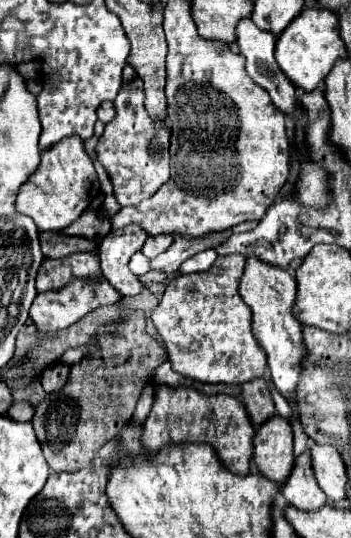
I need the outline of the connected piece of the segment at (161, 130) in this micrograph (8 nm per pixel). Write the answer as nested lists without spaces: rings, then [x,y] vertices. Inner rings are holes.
[[[138,75],[130,85],[120,87],[114,107],[116,115],[98,139],[96,157],[110,175],[116,201],[122,207],[138,205],[140,201],[150,199],[170,179],[170,129],[166,121],[154,121],[144,111],[144,91]]]

